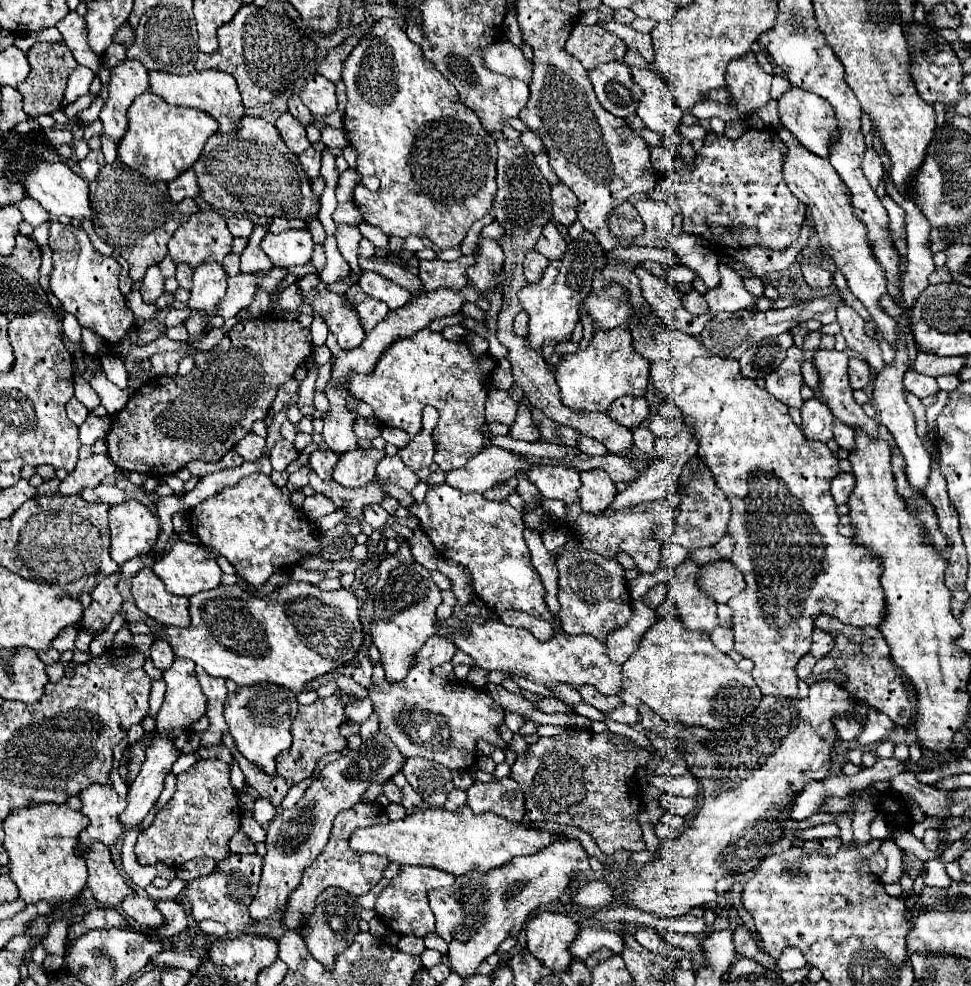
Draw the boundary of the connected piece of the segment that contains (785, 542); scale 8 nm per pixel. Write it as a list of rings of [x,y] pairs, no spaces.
[[[610,283],[602,289],[592,289],[578,307],[580,315],[590,315],[594,331],[610,331],[618,325],[628,325],[638,355],[650,361],[650,383],[656,391],[666,395],[668,401],[680,407],[684,425],[692,429],[698,439],[698,457],[710,467],[718,487],[732,503],[728,537],[734,539],[730,561],[742,571],[746,589],[730,599],[728,607],[734,613],[734,649],[754,661],[752,677],[762,695],[776,695],[798,699],[796,663],[810,651],[812,645],[812,619],[828,613],[842,623],[856,627],[878,627],[884,617],[884,595],[880,587],[880,563],[854,539],[838,533],[836,503],[830,495],[830,481],[840,471],[838,459],[826,443],[804,439],[800,427],[788,415],[788,407],[778,403],[766,389],[758,387],[754,379],[740,379],[740,365],[734,359],[718,359],[706,351],[698,337],[682,331],[670,331],[650,311],[640,313],[630,303],[630,293],[622,285]]]

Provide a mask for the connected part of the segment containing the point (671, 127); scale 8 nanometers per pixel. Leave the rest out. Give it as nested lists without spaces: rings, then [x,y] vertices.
[[[628,65],[634,81],[642,87],[642,93],[644,97],[640,99],[640,105],[638,105],[638,117],[646,123],[648,129],[656,131],[662,135],[662,145],[668,147],[670,151],[676,151],[678,155],[682,155],[686,161],[688,161],[688,167],[694,163],[694,149],[690,147],[690,143],[686,139],[682,139],[678,127],[680,127],[680,117],[682,117],[682,111],[680,107],[674,103],[674,97],[672,97],[672,91],[670,87],[662,81],[662,77],[650,69],[642,69],[642,67],[634,67],[634,65]]]

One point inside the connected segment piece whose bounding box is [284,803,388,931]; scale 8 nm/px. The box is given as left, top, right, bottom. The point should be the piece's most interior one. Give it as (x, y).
(337, 866)

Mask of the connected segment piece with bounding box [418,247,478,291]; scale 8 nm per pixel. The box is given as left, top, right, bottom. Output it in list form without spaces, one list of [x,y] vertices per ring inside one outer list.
[[[478,247],[474,253],[460,257],[456,261],[440,261],[440,259],[432,259],[432,261],[420,261],[420,279],[424,283],[424,287],[428,291],[434,289],[454,289],[460,291],[462,287],[466,287],[466,271],[470,269],[470,265],[474,263],[478,255]]]

